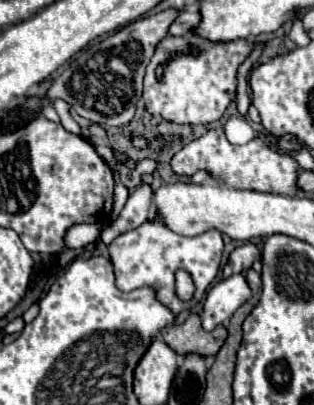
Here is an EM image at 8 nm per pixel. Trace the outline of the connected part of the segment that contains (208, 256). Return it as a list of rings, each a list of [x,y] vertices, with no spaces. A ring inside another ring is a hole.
[[[146,220],[142,226],[120,234],[110,246],[110,260],[114,266],[114,274],[116,274],[116,286],[122,292],[130,292],[134,288],[140,286],[148,286],[156,292],[156,298],[168,306],[174,314],[186,312],[190,308],[194,308],[206,288],[210,286],[210,282],[216,278],[218,268],[220,268],[220,260],[222,260],[222,250],[224,250],[224,242],[222,242],[222,234],[218,230],[208,230],[200,236],[180,236],[172,230],[168,230],[168,226],[164,226],[164,222],[156,222],[156,220]],[[178,268],[184,268],[192,274],[194,284],[196,284],[196,292],[194,298],[184,304],[176,294],[174,294],[174,272]]]

